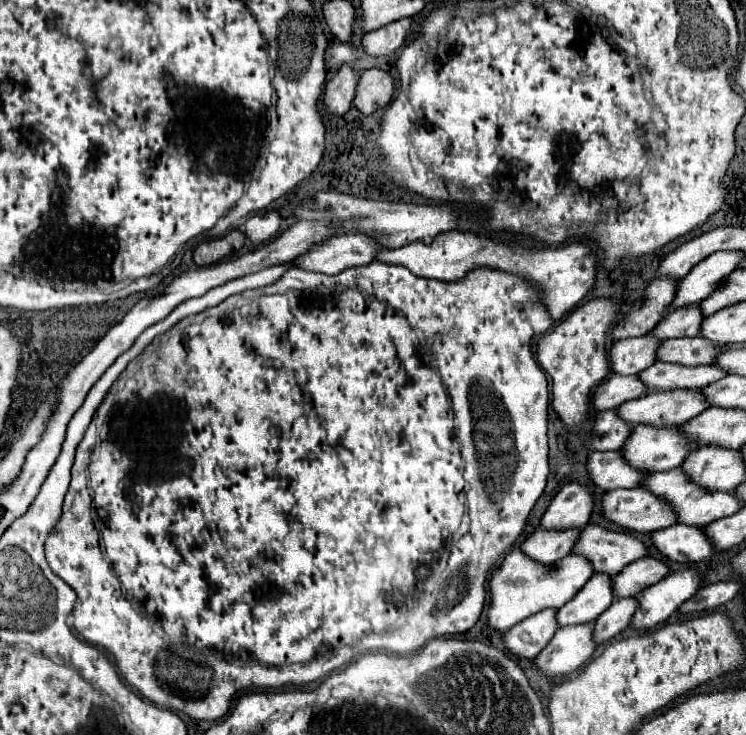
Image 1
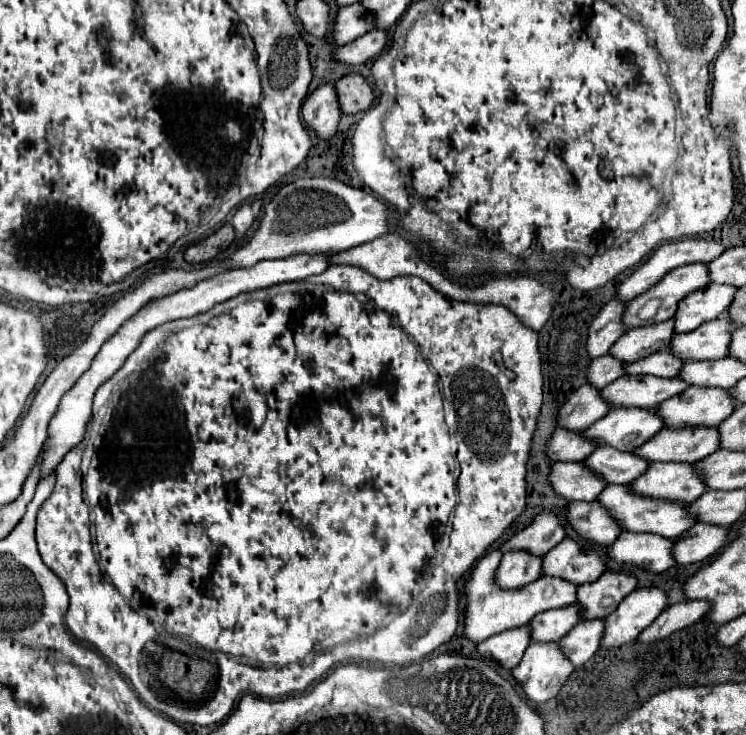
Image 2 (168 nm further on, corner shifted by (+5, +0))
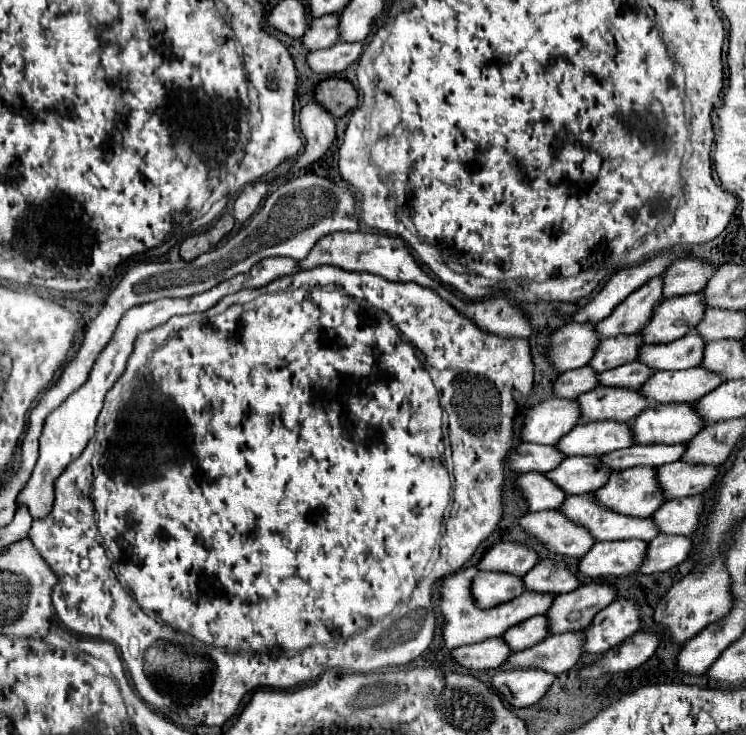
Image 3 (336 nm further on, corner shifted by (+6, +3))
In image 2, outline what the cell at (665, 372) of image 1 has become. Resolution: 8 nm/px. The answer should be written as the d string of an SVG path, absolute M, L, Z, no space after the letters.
M624 375L620 379L616 379L614 383L610 383L608 387L602 389L602 397L612 403L614 407L658 407L658 403L682 393L686 389L686 383L682 383L682 379L672 377L672 379L658 379L656 375Z

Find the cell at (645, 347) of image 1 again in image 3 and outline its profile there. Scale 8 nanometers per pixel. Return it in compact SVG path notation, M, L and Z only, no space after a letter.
M589 366L569 370L561 374L553 382L553 396L555 398L577 398L579 394L585 394L589 390L597 388L597 372Z

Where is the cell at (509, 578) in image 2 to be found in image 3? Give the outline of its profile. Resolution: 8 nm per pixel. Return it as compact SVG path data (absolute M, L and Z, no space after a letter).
M477 572L471 584L473 602L479 608L487 610L499 604L505 604L523 594L523 582L519 576L499 574L499 572Z

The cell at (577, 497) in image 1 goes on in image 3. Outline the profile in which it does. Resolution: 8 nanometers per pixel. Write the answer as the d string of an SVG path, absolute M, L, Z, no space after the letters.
M499 542L481 558L477 568L485 572L505 572L525 576L525 572L535 564L537 564L535 550L515 542Z

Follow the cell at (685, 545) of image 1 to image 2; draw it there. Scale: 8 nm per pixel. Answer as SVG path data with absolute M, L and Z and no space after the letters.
M632 531L622 533L610 547L610 557L618 563L632 563L652 573L662 573L674 567L670 559L670 543L674 539L662 539L660 535L634 535Z

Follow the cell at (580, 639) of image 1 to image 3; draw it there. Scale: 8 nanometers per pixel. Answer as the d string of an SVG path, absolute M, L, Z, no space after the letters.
M507 670L495 672L491 676L491 686L513 708L527 708L539 702L553 680L555 674L543 670Z

